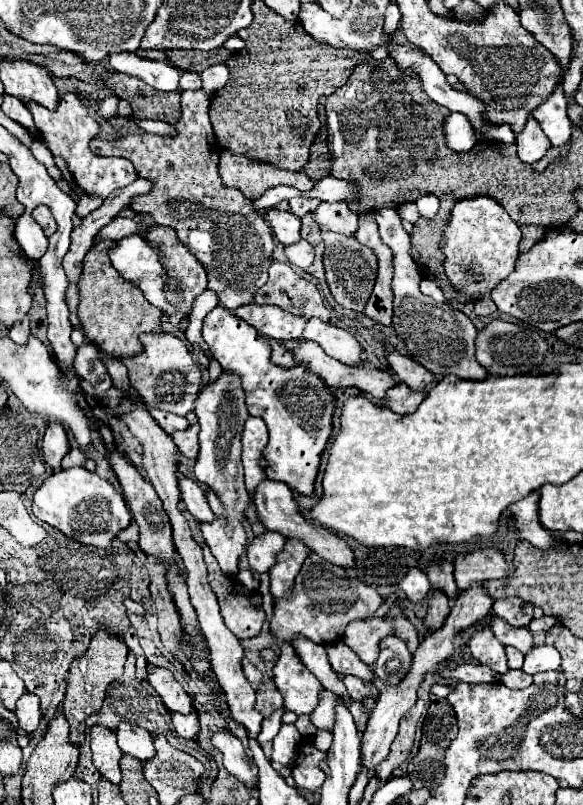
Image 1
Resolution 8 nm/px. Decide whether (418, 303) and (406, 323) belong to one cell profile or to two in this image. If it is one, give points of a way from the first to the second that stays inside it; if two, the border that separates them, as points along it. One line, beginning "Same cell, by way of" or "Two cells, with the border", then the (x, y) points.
Same cell, by way of (419, 316)

